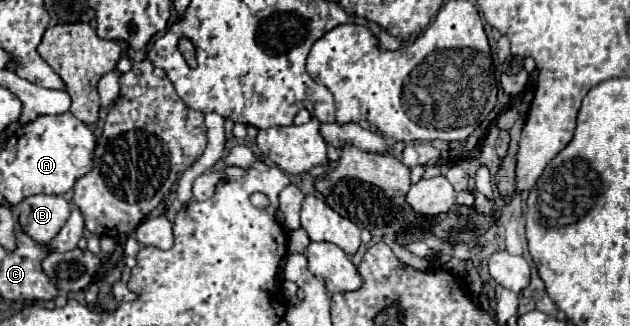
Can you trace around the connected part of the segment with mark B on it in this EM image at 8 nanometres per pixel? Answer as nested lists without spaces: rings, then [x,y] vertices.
[[[31,195],[17,209],[23,231],[35,241],[47,243],[69,219],[71,203],[63,195]]]

